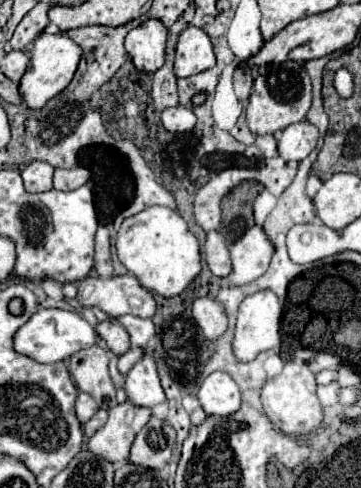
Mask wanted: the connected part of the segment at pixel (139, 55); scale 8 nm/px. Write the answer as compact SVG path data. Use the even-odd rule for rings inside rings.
M147 19L125 37L125 49L141 73L153 73L165 63L167 29L159 19Z

